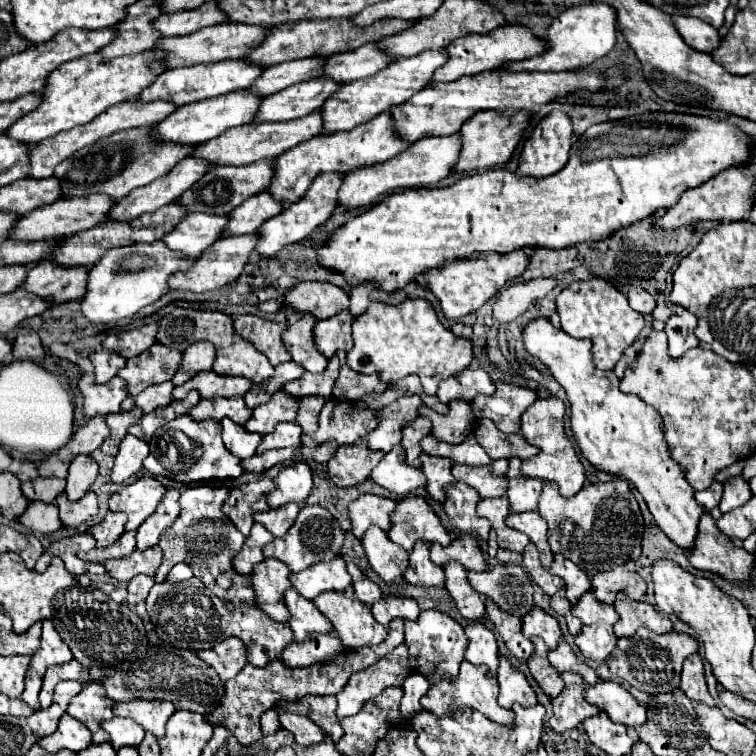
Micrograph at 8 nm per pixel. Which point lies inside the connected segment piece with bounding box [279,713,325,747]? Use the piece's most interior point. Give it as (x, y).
(306, 733)

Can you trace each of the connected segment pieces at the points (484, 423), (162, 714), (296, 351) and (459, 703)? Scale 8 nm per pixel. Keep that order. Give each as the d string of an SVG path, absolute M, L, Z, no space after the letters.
M477 419L475 439L479 441L481 447L485 447L487 455L491 459L509 459L509 457L519 457L519 459L531 459L539 453L539 447L529 445L523 435L503 435L491 419Z
M133 699L127 703L115 703L113 713L117 717L131 717L145 731L151 731L157 739L161 739L165 735L165 723L175 713L175 705L157 699L153 701Z
M303 315L297 323L293 323L283 331L283 343L291 353L293 361L297 361L311 373L321 373L327 365L327 357L319 355L319 351L313 345L315 321L317 319L313 315Z
M463 661L457 679L453 683L447 683L447 679L443 679L439 685L429 687L429 691L421 699L421 705L423 705L423 709L431 711L437 717L449 715L455 709L475 709L475 711L481 711L487 719L491 719L491 721L495 721L499 725L509 727L515 721L515 713L509 711L509 709L503 709L497 703L497 695L499 695L497 679L489 677L487 671L483 671L483 667L475 667L475 665L467 663L467 661Z

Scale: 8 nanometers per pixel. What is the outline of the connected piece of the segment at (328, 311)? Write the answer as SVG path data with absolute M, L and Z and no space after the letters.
M299 281L285 295L285 305L293 311L305 311L313 313L317 319L327 319L349 309L349 293L331 283Z

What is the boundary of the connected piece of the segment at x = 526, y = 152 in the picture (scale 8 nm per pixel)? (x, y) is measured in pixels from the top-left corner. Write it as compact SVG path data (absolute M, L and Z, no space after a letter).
M553 111L543 117L523 145L519 171L529 177L547 177L557 173L569 159L571 133L573 125L565 113Z

